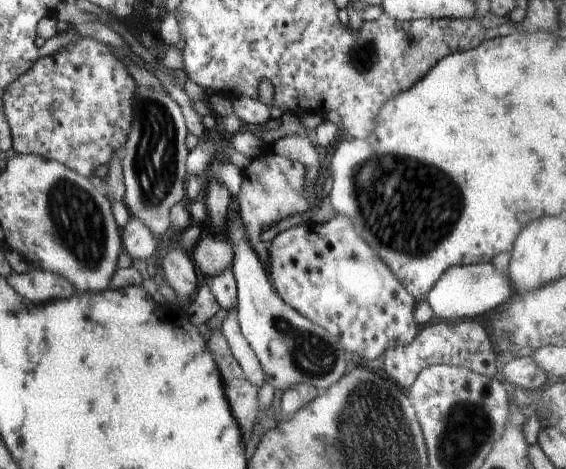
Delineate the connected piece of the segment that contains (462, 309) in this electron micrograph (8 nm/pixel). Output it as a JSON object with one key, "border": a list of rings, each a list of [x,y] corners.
{"border":[[[481,262],[475,265],[454,265],[436,281],[428,290],[426,302],[437,318],[452,320],[452,318],[474,318],[484,316],[486,312],[498,308],[513,294],[512,284],[507,274],[496,270],[491,262]]]}

